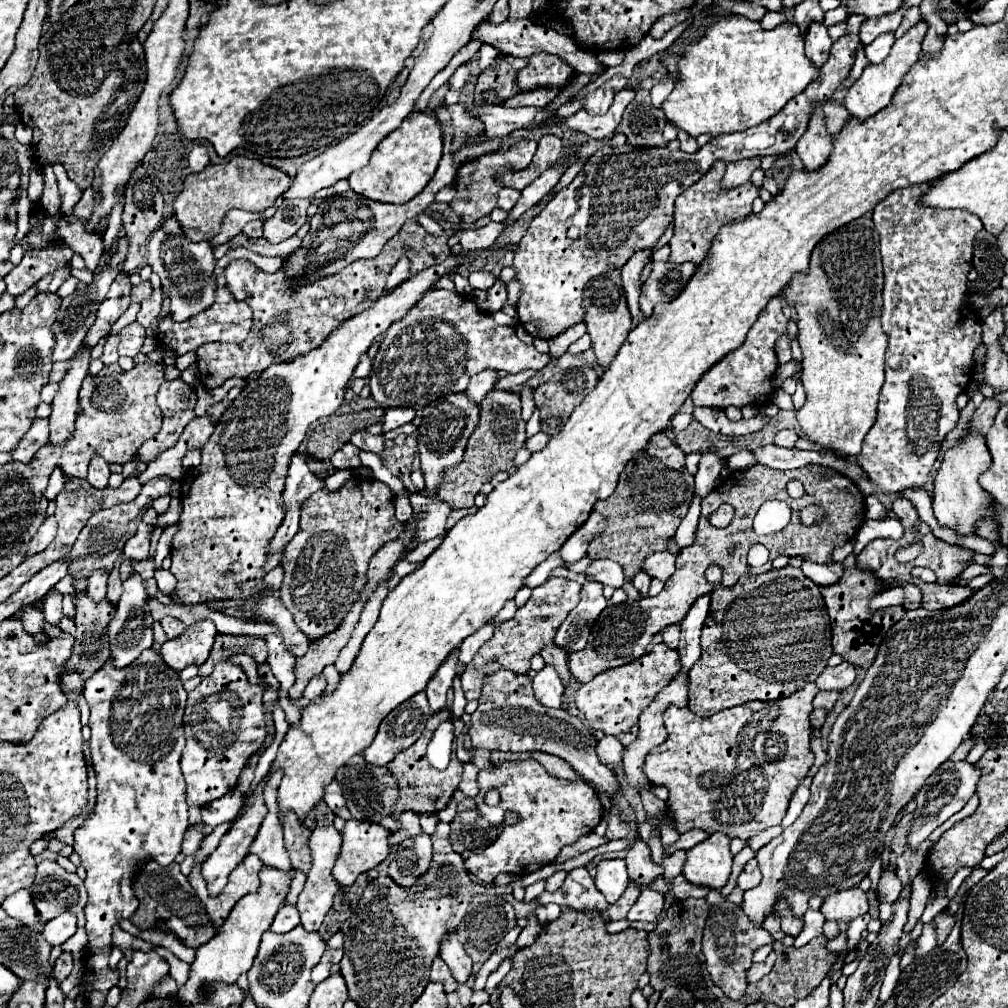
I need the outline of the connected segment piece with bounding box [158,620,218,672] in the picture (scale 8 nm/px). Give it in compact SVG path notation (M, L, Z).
M202 620L188 628L182 636L166 640L158 654L176 672L182 672L190 664L204 664L210 656L218 630L212 620Z

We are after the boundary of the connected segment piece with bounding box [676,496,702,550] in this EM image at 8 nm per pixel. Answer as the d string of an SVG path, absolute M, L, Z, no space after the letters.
M694 496L688 514L684 516L682 524L676 530L676 544L680 550L688 548L692 544L692 540L696 538L696 528L698 528L698 518L700 518L700 502L702 502L702 498Z

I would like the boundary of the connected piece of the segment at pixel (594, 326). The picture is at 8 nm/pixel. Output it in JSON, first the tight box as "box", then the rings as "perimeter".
{"box":[584,270,632,368],"perimeter":[[[620,270],[606,272],[602,276],[596,276],[598,280],[590,280],[584,290],[584,310],[586,310],[586,326],[588,334],[592,338],[592,348],[596,354],[596,364],[606,368],[614,356],[620,350],[620,344],[626,340],[628,332],[632,330],[632,316],[628,312],[626,300],[624,300],[624,288],[620,280]]]}

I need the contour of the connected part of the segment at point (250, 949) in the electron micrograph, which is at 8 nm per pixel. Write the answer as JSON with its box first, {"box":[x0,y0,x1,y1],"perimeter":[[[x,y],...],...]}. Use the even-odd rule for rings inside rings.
{"box":[178,866,294,1006],"perimeter":[[[262,866],[260,870],[260,888],[254,894],[244,896],[230,912],[228,920],[224,922],[224,926],[218,930],[218,934],[208,942],[202,944],[196,950],[196,960],[192,964],[190,970],[190,978],[188,982],[178,990],[178,1002],[192,1006],[196,1002],[204,1002],[204,982],[224,982],[224,984],[234,984],[238,980],[238,976],[242,972],[248,972],[248,968],[252,966],[256,952],[258,952],[258,944],[260,938],[266,930],[270,930],[270,924],[276,916],[276,912],[280,910],[280,906],[284,904],[288,892],[290,892],[290,882],[294,878],[294,870],[288,872],[280,872],[276,868],[268,868]]]}

